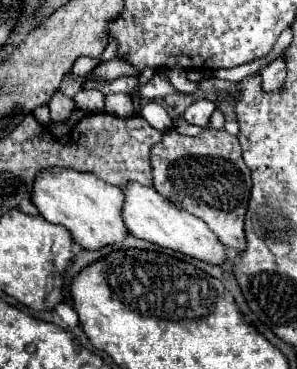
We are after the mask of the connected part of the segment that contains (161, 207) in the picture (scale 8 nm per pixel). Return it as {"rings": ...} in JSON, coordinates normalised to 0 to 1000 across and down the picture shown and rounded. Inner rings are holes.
{"rings":[[[424,496],[411,507],[411,523],[418,523],[411,593],[438,637],[465,648],[492,648],[505,659],[525,659],[579,680],[606,680],[660,702],[680,702],[694,713],[747,713],[761,702],[761,669],[734,659],[734,648],[714,637],[700,610],[680,593],[646,588],[606,556],[552,539],[539,523],[519,518],[519,507],[492,507],[471,496]]]}

